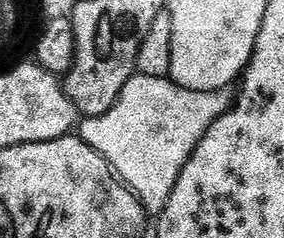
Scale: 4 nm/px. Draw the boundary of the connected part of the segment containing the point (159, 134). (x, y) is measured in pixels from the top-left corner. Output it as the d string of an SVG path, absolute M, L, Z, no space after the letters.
M139 72L124 83L124 91L120 91L120 99L112 103L111 109L81 122L80 136L138 194L138 202L147 214L157 215L164 211L176 179L180 179L208 127L227 113L235 100L230 89L188 91L169 76L149 77Z

